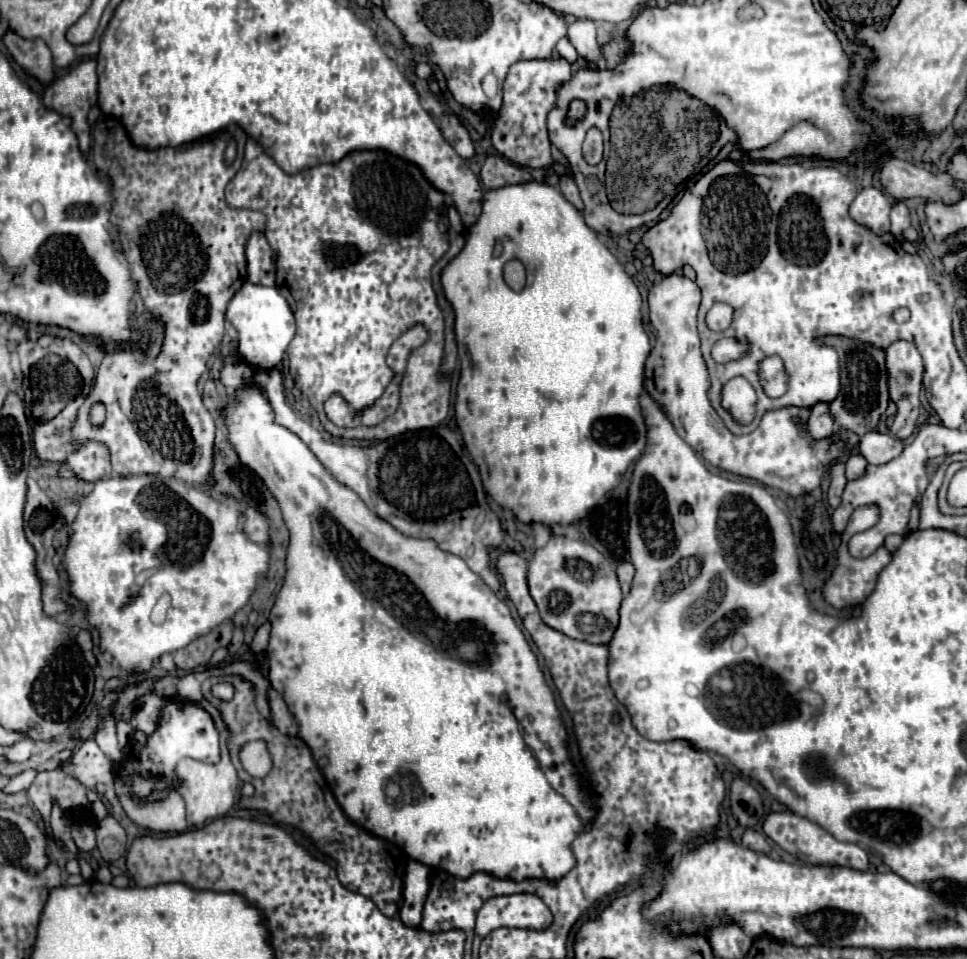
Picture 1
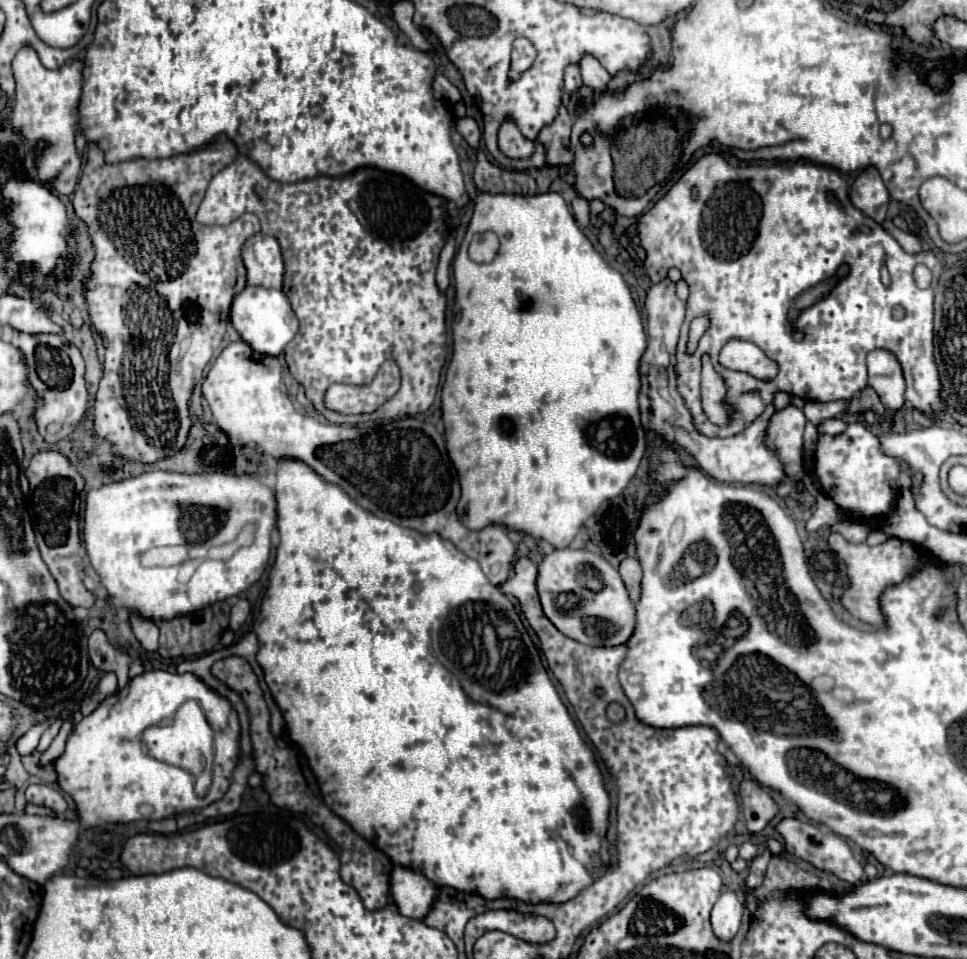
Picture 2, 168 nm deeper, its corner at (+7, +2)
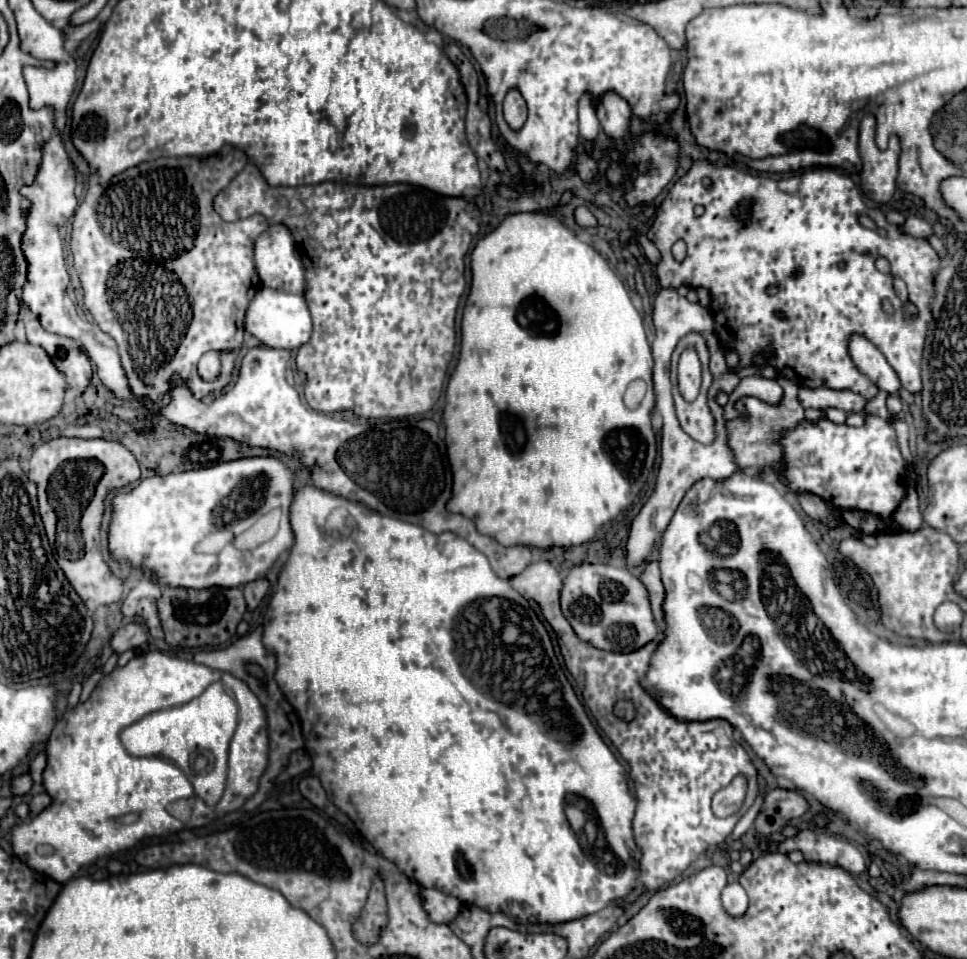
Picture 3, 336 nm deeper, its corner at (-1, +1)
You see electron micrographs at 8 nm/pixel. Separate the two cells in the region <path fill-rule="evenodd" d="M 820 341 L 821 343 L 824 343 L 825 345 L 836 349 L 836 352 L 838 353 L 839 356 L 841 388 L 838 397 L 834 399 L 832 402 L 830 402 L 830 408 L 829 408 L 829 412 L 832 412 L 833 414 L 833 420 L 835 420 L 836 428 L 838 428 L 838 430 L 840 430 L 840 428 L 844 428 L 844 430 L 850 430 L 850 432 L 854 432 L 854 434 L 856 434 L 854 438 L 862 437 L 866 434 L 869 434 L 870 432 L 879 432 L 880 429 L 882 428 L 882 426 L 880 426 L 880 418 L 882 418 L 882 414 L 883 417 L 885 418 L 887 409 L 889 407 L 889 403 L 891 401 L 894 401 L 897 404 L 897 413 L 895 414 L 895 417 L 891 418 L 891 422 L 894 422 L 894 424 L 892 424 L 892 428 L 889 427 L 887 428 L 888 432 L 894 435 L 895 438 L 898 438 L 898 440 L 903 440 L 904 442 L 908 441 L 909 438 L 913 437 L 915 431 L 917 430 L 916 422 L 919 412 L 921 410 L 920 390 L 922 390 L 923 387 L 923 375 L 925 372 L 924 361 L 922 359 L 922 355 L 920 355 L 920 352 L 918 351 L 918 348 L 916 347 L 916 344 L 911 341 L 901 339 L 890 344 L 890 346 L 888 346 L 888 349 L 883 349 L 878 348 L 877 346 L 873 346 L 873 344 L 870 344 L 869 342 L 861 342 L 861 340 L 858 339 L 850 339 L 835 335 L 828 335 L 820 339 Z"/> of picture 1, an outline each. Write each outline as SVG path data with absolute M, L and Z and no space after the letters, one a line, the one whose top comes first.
M828 335L820 339L821 343L836 349L839 356L839 371L841 388L838 397L830 402L829 412L833 414L833 420L838 430L850 430L856 434L854 438L862 437L870 432L879 432L880 418L885 418L889 403L891 402L888 386L888 367L886 367L886 349L873 346L869 342L861 342L858 339L850 339L842 336Z
M897 340L886 349L886 367L888 367L888 386L891 401L897 404L897 413L891 418L892 428L888 432L898 440L908 441L917 430L916 422L921 410L920 390L923 387L923 375L925 372L922 355L916 344L908 340Z

